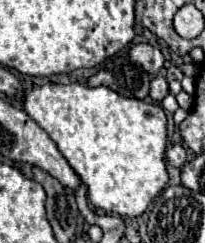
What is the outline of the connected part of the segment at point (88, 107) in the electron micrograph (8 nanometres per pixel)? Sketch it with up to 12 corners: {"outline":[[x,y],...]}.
{"outline":[[48,83],[24,111],[88,199],[140,217],[168,183],[166,113]]}

